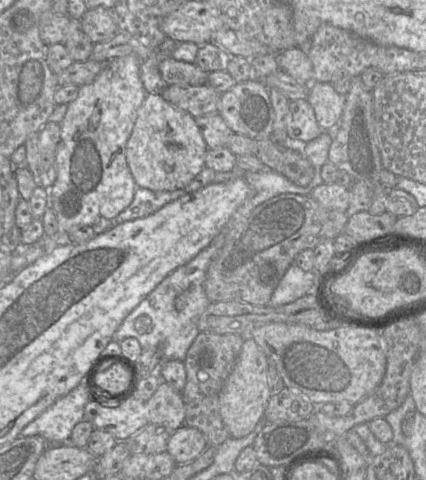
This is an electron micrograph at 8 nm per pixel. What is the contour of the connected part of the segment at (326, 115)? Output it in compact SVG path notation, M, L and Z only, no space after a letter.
M312 82L307 100L312 106L317 123L323 130L334 130L340 120L346 95L338 94L331 83Z

